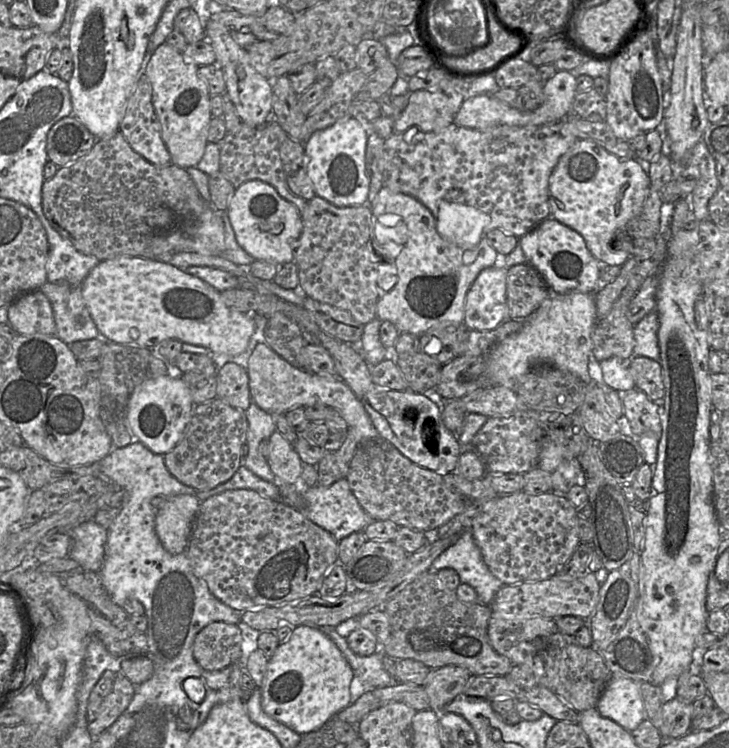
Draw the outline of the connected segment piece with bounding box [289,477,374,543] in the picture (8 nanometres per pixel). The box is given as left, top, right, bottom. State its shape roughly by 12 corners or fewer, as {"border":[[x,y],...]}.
{"border":[[346,478],[295,483],[302,514],[338,543],[374,521]]}

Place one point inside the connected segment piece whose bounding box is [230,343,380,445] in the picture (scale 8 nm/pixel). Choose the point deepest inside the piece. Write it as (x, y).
(276, 386)

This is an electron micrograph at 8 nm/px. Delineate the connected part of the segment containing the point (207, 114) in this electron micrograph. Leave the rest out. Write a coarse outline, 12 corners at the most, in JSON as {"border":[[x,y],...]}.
{"border":[[164,42],[145,72],[171,164],[202,159],[211,95]]}

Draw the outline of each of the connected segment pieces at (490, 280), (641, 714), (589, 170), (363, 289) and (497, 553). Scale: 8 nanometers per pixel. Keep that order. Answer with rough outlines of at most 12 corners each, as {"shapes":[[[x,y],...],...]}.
{"shapes":[[[507,268],[478,274],[464,306],[469,330],[509,318]],[[610,676],[596,709],[629,732],[646,719],[639,685]],[[578,139],[550,176],[550,218],[597,260],[641,214],[646,164]],[[307,201],[300,292],[363,325],[379,301],[370,207]],[[552,492],[499,495],[471,519],[504,585],[555,575],[581,543]]]}

